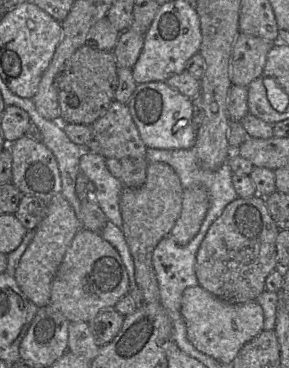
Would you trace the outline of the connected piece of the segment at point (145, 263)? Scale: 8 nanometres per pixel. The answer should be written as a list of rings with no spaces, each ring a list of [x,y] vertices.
[[[162,162],[149,163],[145,183],[140,188],[123,187],[120,208],[122,227],[119,228],[130,249],[135,265],[135,281],[146,304],[160,302],[158,280],[152,255],[158,243],[170,235],[182,209],[183,187],[175,170]]]

